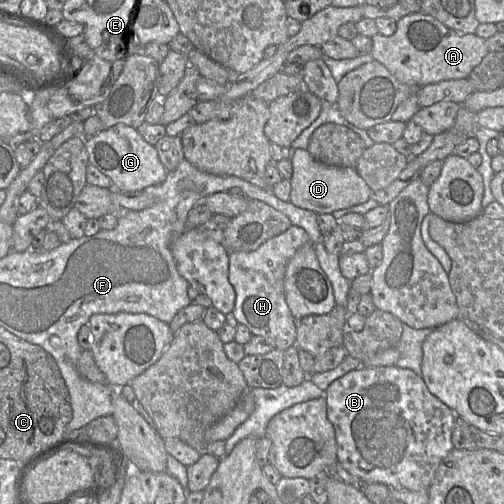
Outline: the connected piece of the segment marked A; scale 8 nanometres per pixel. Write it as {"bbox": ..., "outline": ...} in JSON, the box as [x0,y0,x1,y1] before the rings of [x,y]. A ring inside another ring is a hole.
{"bbox":[371,11,488,88],"outline":[[[421,11],[411,13],[399,19],[397,21],[397,30],[391,36],[377,33],[371,39],[373,42],[371,50],[373,58],[383,64],[397,80],[416,88],[444,80],[468,78],[473,68],[488,53],[485,39],[477,36],[475,33],[459,33],[449,29],[432,16]]]}

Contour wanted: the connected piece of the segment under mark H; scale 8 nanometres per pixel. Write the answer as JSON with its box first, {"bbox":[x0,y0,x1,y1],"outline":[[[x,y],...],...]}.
{"bbox":[228,225,310,351],"outline":[[[291,225],[285,232],[270,238],[254,251],[235,251],[229,254],[228,279],[236,295],[235,305],[231,314],[238,323],[245,325],[252,335],[267,338],[274,348],[282,351],[292,345],[296,345],[296,320],[291,314],[284,294],[286,267],[297,250],[309,242],[310,237],[303,228]]]}

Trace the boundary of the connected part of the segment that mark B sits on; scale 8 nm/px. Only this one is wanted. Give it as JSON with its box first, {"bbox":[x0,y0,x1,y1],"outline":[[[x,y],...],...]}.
{"bbox":[324,366,456,490],"outline":[[[360,366],[337,378],[324,391],[327,417],[335,430],[337,460],[364,483],[382,483],[389,488],[428,490],[434,474],[454,448],[452,433],[456,415],[427,388],[422,376],[408,368]]]}

